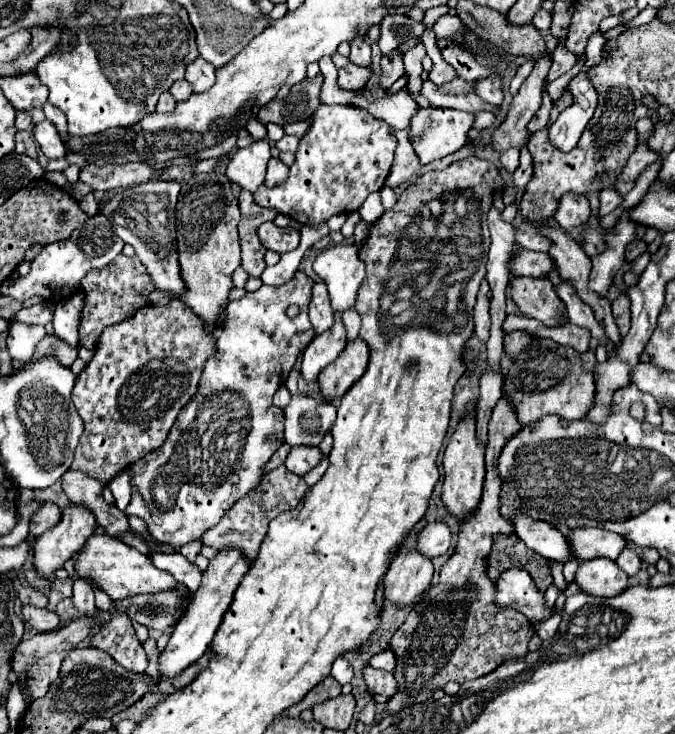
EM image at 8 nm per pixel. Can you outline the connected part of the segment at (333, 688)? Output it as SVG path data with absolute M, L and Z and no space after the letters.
M328 675L328 677L326 677L324 681L320 681L298 705L286 709L286 711L282 713L282 717L300 717L300 713L302 713L304 709L312 709L316 703L324 703L324 701L328 701L328 699L334 699L334 697L338 697L340 693L342 693L342 685L340 685L332 675Z

